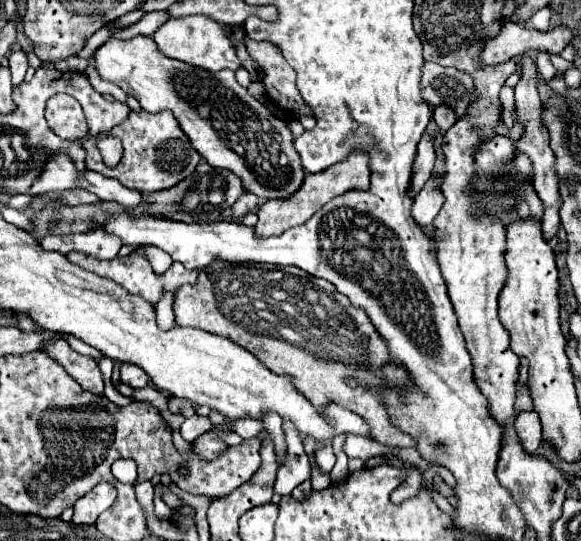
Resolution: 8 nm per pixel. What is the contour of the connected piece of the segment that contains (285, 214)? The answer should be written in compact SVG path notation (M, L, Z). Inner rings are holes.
M353 151L347 161L337 163L337 165L333 165L333 167L329 167L329 169L317 173L317 175L307 175L305 181L303 181L303 187L293 197L283 199L283 201L267 201L267 203L263 203L259 207L259 211L257 211L259 221L255 225L255 235L259 235L259 237L281 235L281 233L285 233L291 227L303 225L325 203L329 203L331 199L343 195L345 191L351 191L351 189L367 189L369 187L369 171L367 171L367 165L369 165L369 157L363 151Z

